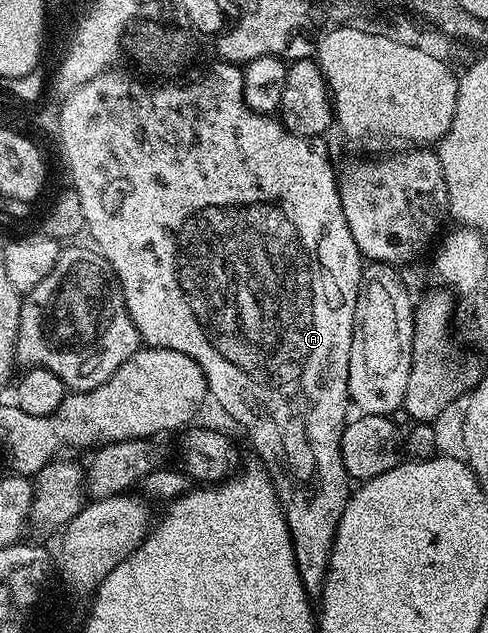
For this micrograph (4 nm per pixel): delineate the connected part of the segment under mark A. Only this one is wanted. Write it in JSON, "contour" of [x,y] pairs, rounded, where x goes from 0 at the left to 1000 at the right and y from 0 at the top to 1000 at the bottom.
{"contour":[[[465,98],[461,104],[445,107],[441,118],[383,142],[293,141],[268,130],[256,109],[238,109],[217,109],[209,123],[180,136],[156,139],[123,167],[117,213],[125,227],[123,243],[135,248],[131,262],[141,273],[148,299],[164,310],[176,363],[197,379],[201,400],[221,411],[250,450],[254,480],[262,487],[262,499],[270,499],[270,512],[279,512],[285,536],[299,547],[344,550],[352,556],[377,556],[377,562],[389,562],[410,578],[410,588],[418,588],[428,627],[441,629],[455,640],[457,651],[473,654],[504,678],[504,692],[514,708],[545,728],[541,741],[570,779],[615,916],[627,924],[629,938],[650,940],[668,918],[689,834],[721,779],[721,757],[701,731],[701,684],[713,665],[709,645],[719,640],[713,616],[715,558],[721,551],[723,499],[746,422],[742,400],[730,392],[730,379],[721,379],[721,365],[713,362],[713,348],[705,348],[689,262],[684,269],[658,216],[607,215],[568,185],[529,180],[504,167],[494,103]]]}

